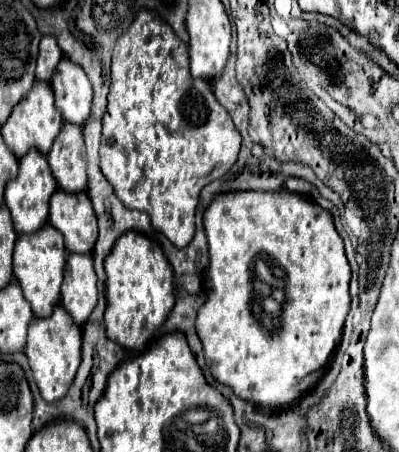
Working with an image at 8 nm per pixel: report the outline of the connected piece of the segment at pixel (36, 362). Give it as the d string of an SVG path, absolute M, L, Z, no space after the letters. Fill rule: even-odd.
M60 303L52 309L50 317L32 319L24 353L30 361L34 379L38 383L44 401L54 403L66 395L80 365L80 345L82 345L82 329L76 327L76 323L72 323L72 317L64 311L64 307L60 307Z

